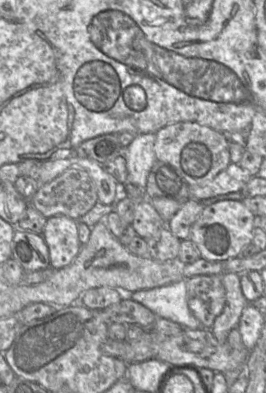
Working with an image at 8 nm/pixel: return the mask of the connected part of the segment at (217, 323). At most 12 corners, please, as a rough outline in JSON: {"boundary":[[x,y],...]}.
{"boundary":[[223,273],[226,302],[211,327],[219,342],[238,327],[249,304],[240,275]]}

